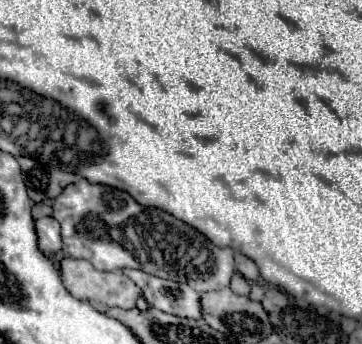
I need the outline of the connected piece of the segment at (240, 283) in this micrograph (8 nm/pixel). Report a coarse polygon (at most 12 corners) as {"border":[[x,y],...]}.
{"border":[[233,274],[229,288],[237,294],[249,294],[249,282]]}

